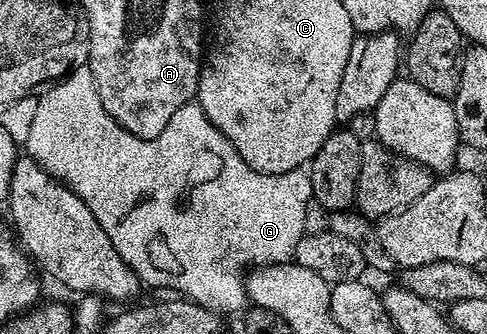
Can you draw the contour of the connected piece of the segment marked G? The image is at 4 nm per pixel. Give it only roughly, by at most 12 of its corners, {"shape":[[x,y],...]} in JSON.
{"shape":[[92,71],[27,156],[145,286],[239,314],[293,260],[312,184],[254,171],[192,101],[156,137]]}

